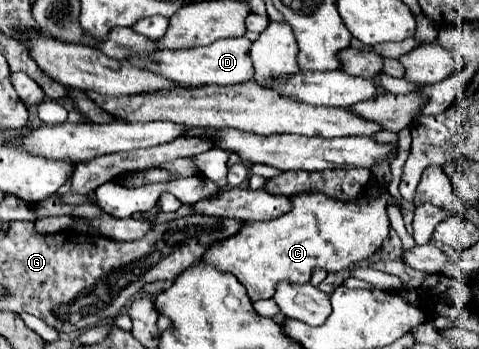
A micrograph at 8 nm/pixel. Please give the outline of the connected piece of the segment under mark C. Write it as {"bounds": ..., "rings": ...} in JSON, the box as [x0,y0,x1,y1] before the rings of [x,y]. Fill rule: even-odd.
{"bounds":[202,193,392,301],"rings":[[[302,193],[290,197],[292,209],[270,221],[246,221],[242,229],[224,241],[212,243],[202,261],[214,265],[220,271],[232,273],[246,289],[252,301],[270,299],[276,285],[286,281],[292,285],[304,285],[310,281],[316,267],[326,271],[342,271],[370,259],[388,237],[390,219],[386,205],[392,197],[342,203],[322,193]]]}

